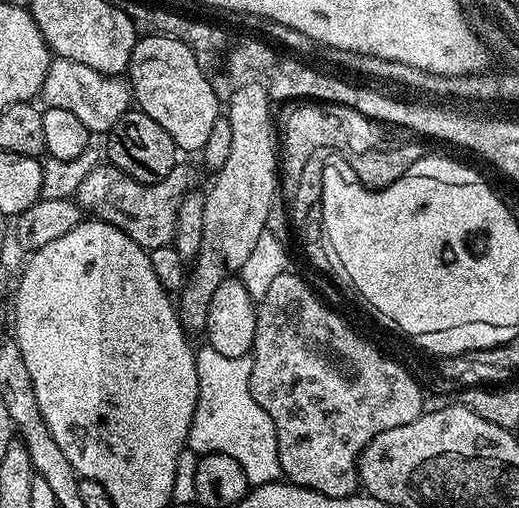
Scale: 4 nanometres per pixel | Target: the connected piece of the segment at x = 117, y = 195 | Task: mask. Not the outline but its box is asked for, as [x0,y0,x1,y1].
[74,164,192,251]

